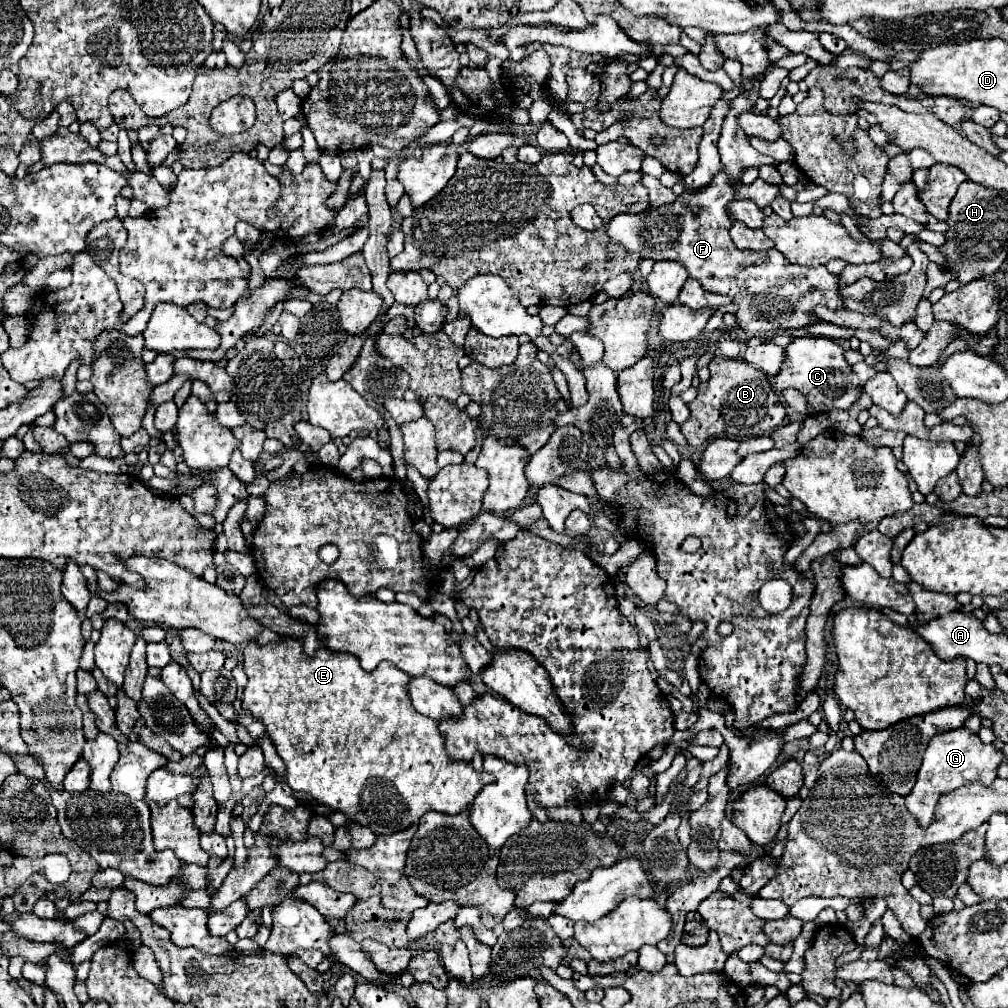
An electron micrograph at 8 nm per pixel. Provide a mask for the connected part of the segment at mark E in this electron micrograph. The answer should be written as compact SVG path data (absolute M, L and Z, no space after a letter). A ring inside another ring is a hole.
M289 637L289 639L283 639L279 643L267 643L267 645L255 645L255 641L247 643L245 649L243 649L243 669L249 677L249 683L243 691L243 707L251 711L251 715L261 721L265 727L267 727L267 733L271 735L271 741L279 753L279 757L283 759L285 767L287 767L287 783L291 789L295 791L305 791L309 795L313 795L315 799L323 801L329 809L333 811L341 811L345 815L349 815L353 821L373 829L377 835L391 835L391 833L397 833L397 831L403 831L407 829L409 825L415 825L421 815L425 815L427 811L439 811L439 813L447 813L447 815L457 815L461 811L467 811L471 809L473 805L473 799L475 795L483 789L483 777L481 773L477 773L473 769L473 765L469 761L459 761L459 759L453 759L447 751L445 751L445 737L441 735L439 731L439 723L435 723L433 719L429 717L423 717L421 713L415 711L411 699L409 699L409 693L407 693L407 685L411 681L411 677L403 671L399 671L395 665L391 663L381 663L377 665L375 671L367 673L361 669L359 661L347 653L331 653L329 649L325 647L319 647L313 655L307 655L303 651L303 641L301 639L295 639L295 637Z

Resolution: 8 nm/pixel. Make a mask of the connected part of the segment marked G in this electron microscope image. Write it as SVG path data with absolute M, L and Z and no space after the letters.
M967 727L953 729L951 733L935 735L925 751L921 769L917 773L917 781L913 791L907 795L907 809L917 817L919 825L927 827L933 821L937 797L943 793L951 793L953 789L965 785L965 783L983 783L991 785L991 781L997 777L999 765L1005 761L1005 753L997 751L993 745L985 745L981 741L973 741L973 731Z

